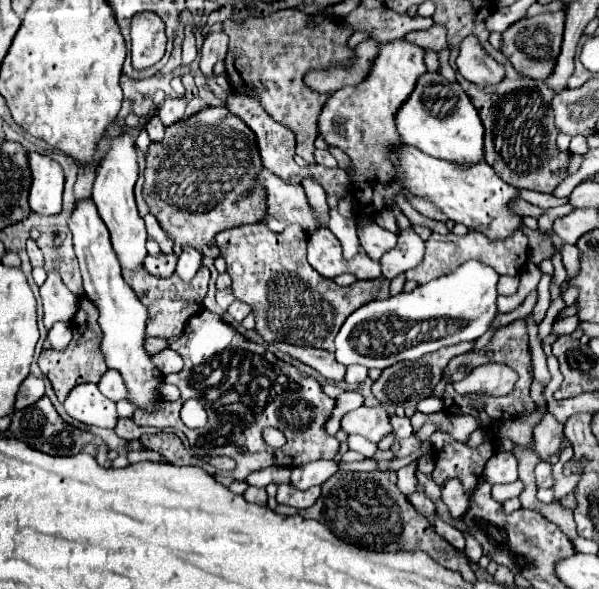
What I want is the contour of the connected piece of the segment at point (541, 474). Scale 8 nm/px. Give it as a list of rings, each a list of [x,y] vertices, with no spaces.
[[[540,462],[534,470],[536,474],[536,486],[538,488],[550,488],[552,486],[552,466],[548,462]]]

